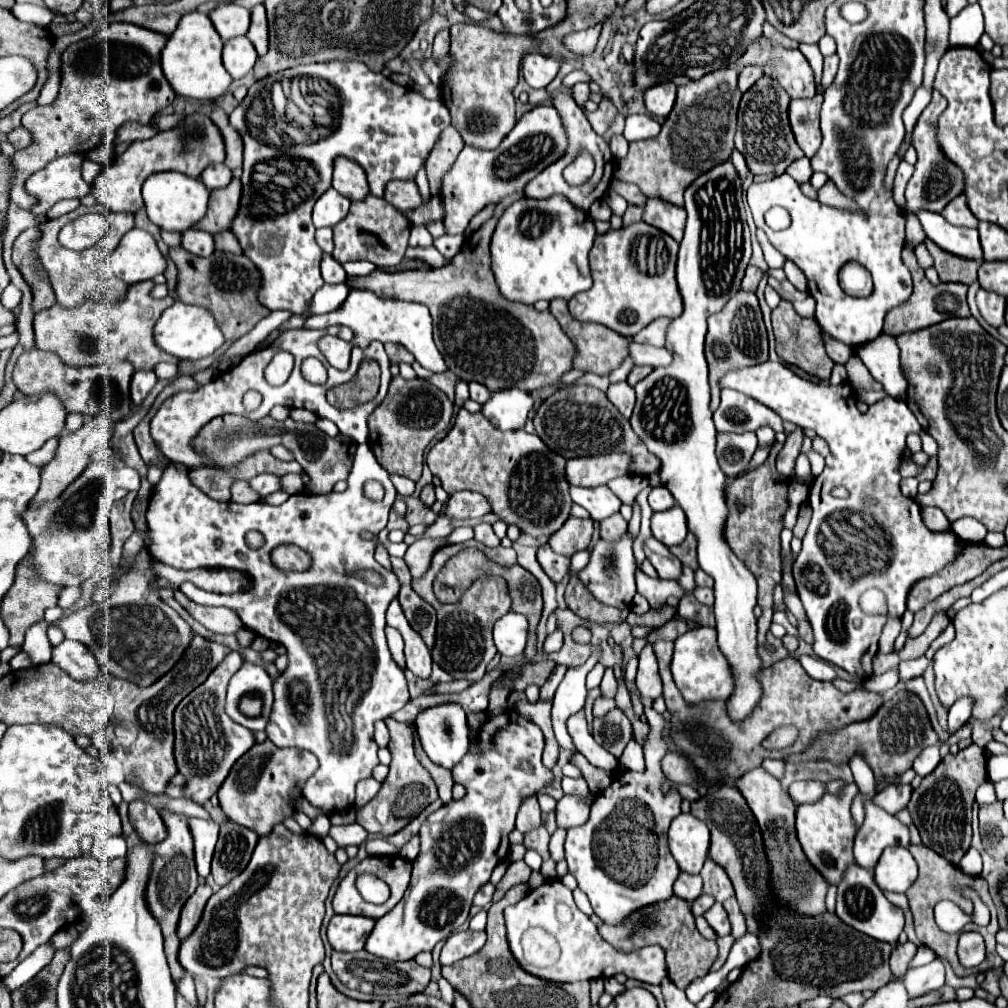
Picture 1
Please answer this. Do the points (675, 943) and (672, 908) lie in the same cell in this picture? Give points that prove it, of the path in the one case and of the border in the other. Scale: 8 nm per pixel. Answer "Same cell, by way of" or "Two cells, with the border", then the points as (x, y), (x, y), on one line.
Same cell, by way of (673, 926)

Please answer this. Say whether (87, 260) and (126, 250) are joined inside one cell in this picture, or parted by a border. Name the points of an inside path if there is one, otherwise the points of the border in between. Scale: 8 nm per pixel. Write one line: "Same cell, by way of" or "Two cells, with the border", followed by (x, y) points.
Two cells, with the border (128, 286), (113, 273), (109, 257), (121, 242), (123, 235), (132, 229)

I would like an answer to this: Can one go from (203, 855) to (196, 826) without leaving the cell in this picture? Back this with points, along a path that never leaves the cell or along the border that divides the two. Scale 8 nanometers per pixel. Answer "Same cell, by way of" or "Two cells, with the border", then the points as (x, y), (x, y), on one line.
Same cell, by way of (201, 841)

